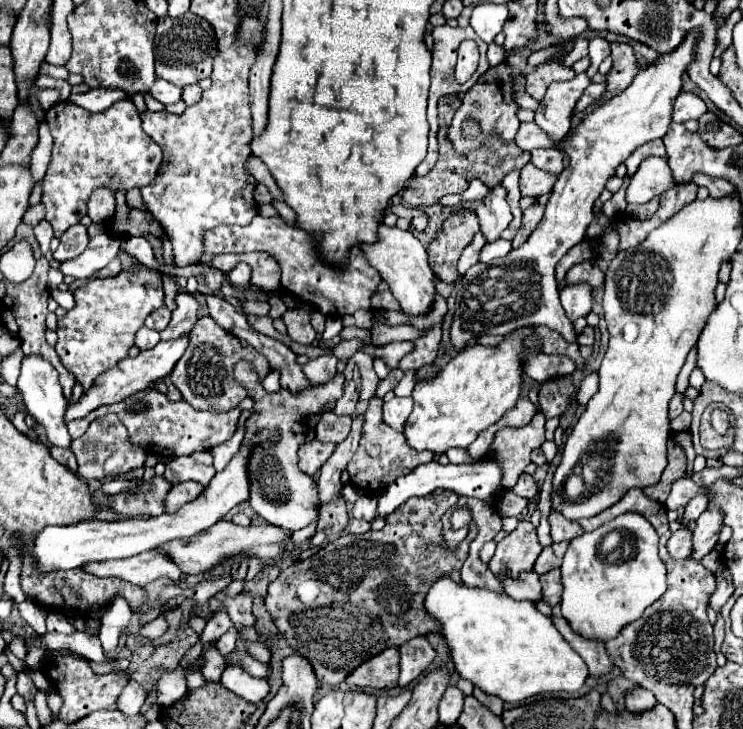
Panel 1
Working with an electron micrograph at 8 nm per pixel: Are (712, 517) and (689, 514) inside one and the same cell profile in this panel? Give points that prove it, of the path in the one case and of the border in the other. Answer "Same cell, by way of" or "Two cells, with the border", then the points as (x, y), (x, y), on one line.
Two cells, with the border (696, 521), (697, 518), (710, 506), (710, 504)

